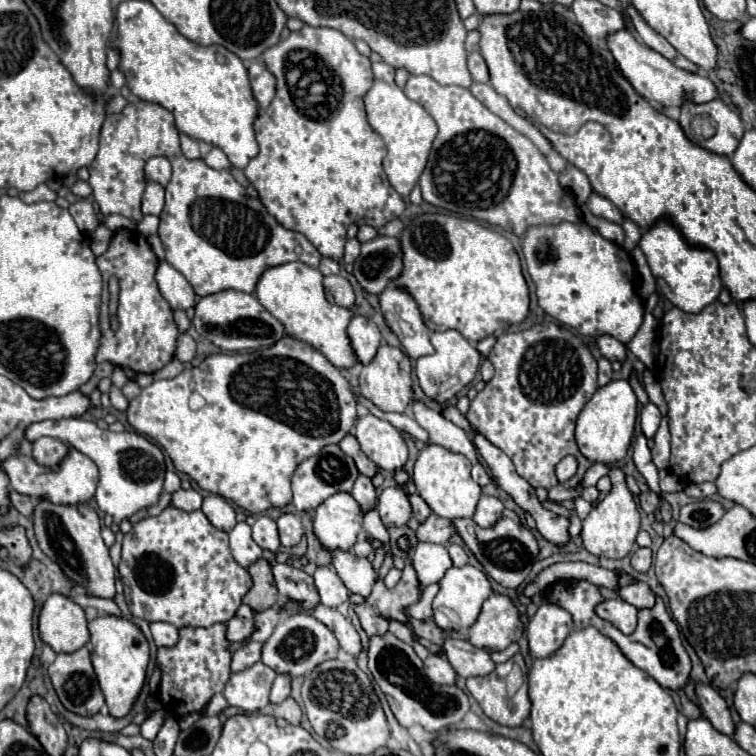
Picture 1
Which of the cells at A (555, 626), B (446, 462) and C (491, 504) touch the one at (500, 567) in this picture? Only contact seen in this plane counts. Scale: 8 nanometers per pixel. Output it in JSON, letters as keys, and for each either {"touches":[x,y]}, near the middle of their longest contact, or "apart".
{"A":"apart","B":{"touches":[461,517]},"C":{"touches":[482,526]}}

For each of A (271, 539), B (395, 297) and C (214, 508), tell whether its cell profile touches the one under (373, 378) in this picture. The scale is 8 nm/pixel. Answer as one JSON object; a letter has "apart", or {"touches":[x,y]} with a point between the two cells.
{"A":"apart","B":{"touches":[406,354]},"C":"apart"}

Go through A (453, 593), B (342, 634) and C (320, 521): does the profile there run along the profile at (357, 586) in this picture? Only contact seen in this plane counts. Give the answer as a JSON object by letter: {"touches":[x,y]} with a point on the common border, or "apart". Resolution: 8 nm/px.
{"A":"apart","B":"apart","C":{"touches":[341,550]}}

